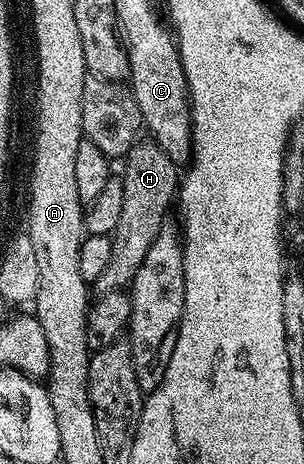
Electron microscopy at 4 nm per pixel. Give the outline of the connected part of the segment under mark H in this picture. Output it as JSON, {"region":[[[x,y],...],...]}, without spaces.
{"region":[[[152,141],[134,143],[128,155],[124,156],[124,163],[125,175],[120,176],[123,189],[123,213],[119,216],[119,225],[112,236],[111,258],[107,260],[107,269],[103,269],[99,277],[93,281],[93,289],[98,296],[122,291],[132,284],[135,273],[139,273],[139,265],[143,265],[143,261],[147,257],[147,249],[151,249],[155,237],[159,237],[159,233],[163,229],[165,210],[168,209],[169,203],[171,207],[179,190],[178,164],[173,163],[171,157],[167,157],[167,153],[163,153],[163,149],[157,147],[156,143]]]}

